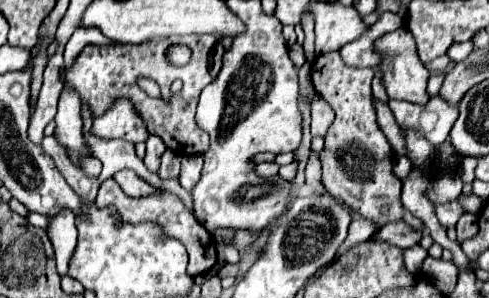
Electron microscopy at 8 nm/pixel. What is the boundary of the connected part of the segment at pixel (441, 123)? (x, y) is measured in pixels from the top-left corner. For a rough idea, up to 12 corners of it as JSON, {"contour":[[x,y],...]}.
{"contour":[[439,96],[425,106],[389,100],[403,130],[421,132],[431,146],[449,136],[457,106]]}

